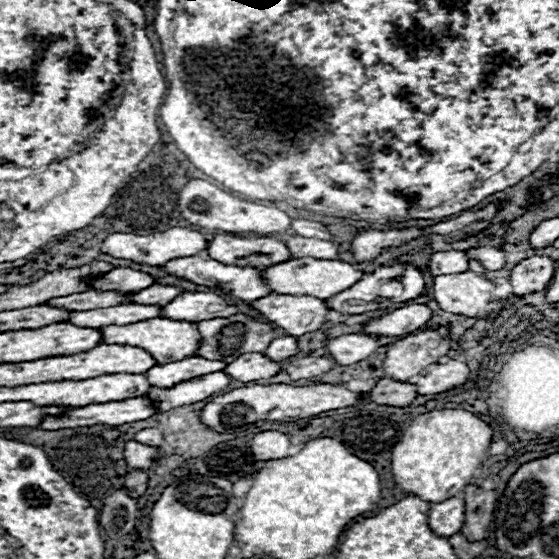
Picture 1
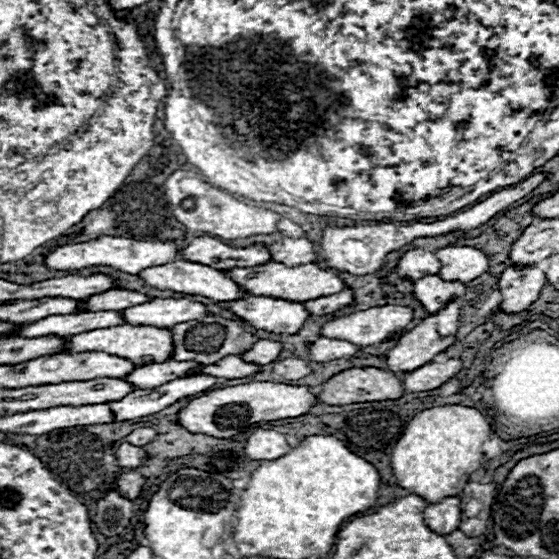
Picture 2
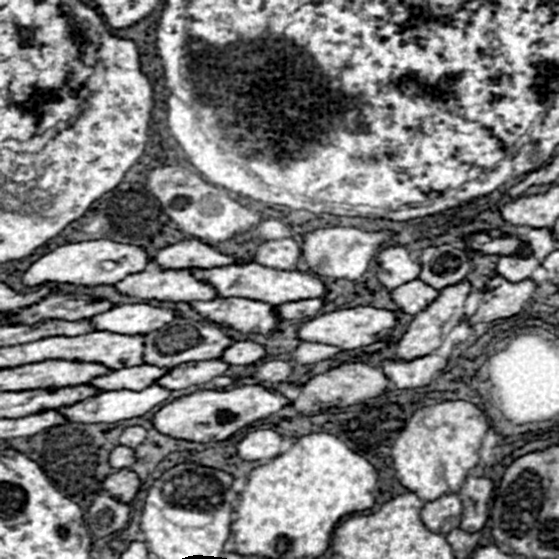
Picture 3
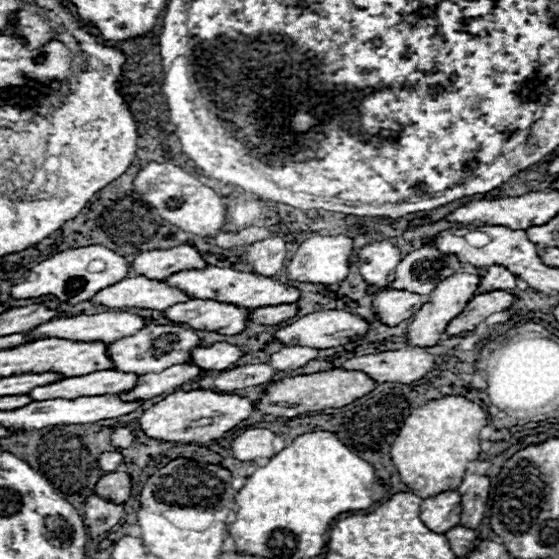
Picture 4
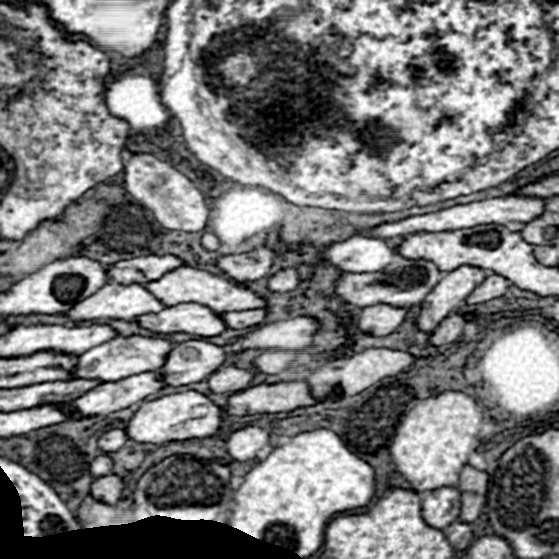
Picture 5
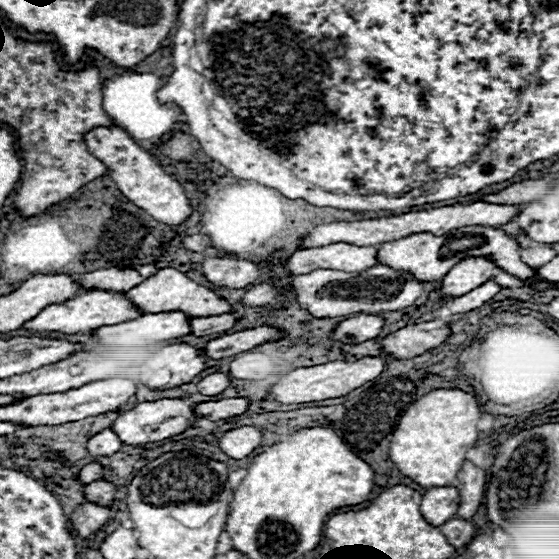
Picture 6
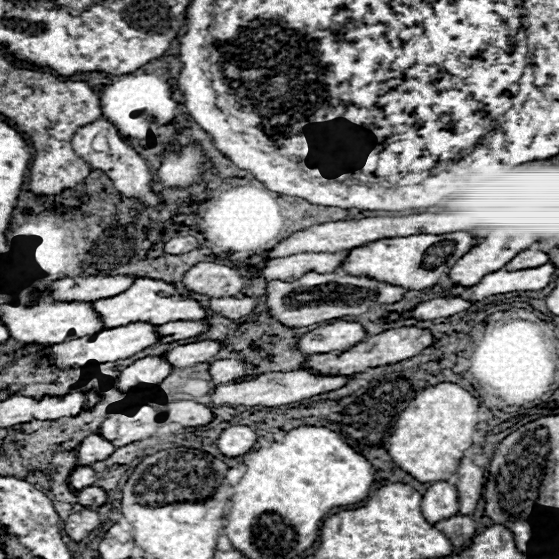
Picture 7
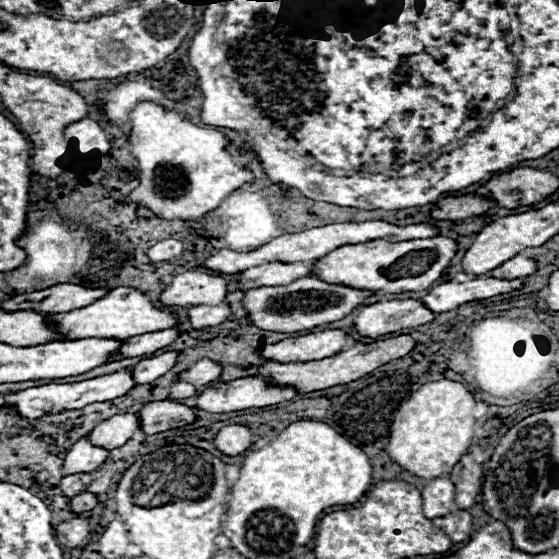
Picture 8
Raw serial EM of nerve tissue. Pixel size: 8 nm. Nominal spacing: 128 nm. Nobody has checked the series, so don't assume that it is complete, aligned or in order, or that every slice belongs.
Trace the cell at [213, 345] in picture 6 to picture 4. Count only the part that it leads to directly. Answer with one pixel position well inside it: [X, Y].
[328, 328]

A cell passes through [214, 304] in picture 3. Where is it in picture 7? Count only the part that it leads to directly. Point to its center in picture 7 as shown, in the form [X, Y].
[110, 345]

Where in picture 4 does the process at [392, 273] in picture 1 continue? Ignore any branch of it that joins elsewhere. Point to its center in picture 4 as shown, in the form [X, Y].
[264, 315]

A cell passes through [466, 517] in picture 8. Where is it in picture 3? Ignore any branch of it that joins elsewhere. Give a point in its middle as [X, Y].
[463, 543]

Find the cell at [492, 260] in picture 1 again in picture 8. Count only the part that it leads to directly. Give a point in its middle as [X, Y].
[305, 304]

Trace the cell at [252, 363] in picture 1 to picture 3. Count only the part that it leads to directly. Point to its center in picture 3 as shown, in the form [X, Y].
[192, 373]

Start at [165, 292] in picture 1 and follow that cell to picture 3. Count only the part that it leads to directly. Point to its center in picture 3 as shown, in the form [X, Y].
[73, 308]

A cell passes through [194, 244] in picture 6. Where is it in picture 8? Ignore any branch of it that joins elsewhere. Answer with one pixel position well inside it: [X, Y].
[168, 249]

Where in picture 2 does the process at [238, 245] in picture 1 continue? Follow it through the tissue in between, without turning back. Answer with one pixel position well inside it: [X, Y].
[210, 251]

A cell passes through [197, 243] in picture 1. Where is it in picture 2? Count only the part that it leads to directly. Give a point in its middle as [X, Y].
[128, 256]

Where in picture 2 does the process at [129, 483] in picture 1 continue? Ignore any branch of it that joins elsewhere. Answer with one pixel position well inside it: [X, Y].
[131, 483]

